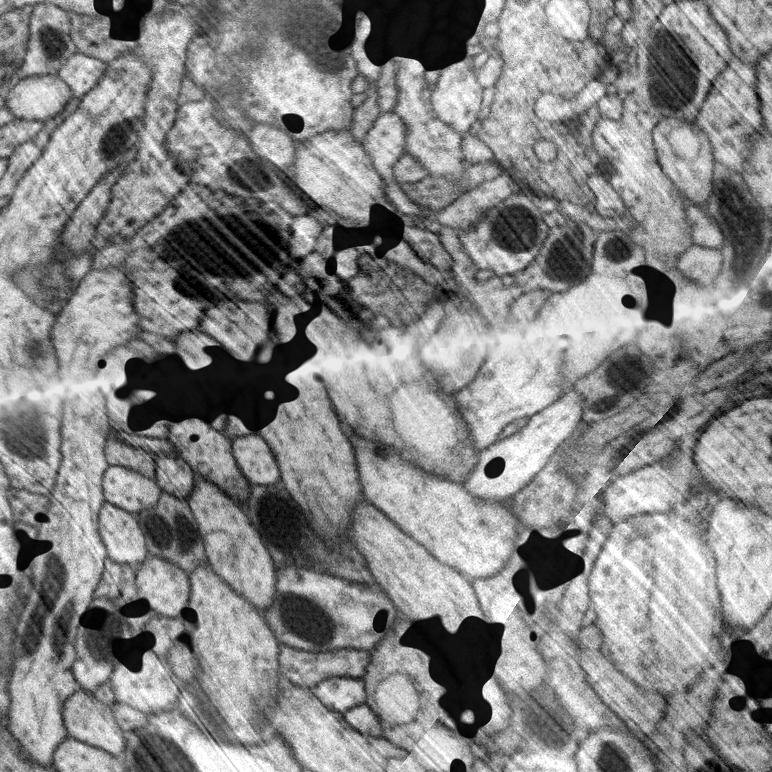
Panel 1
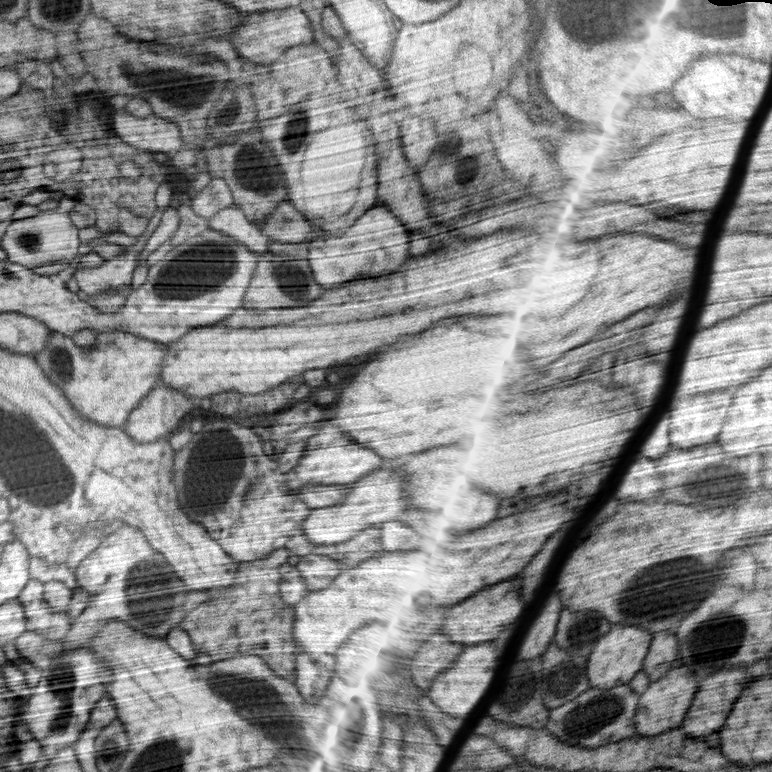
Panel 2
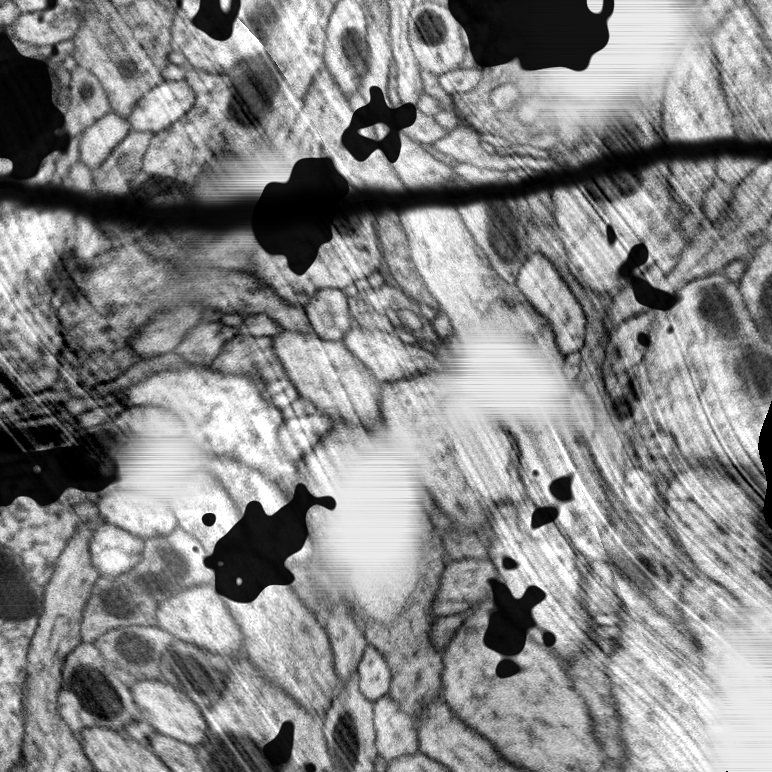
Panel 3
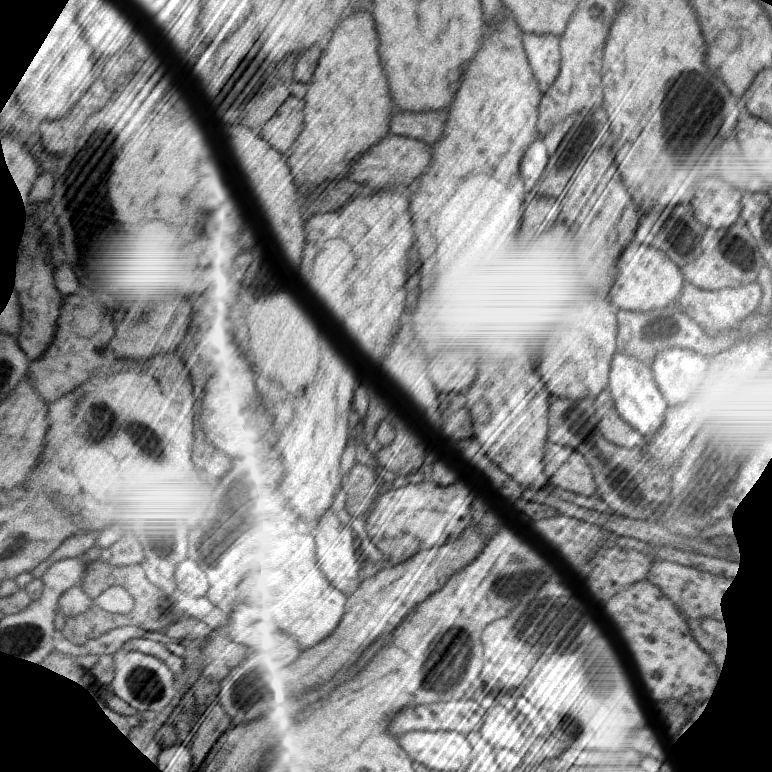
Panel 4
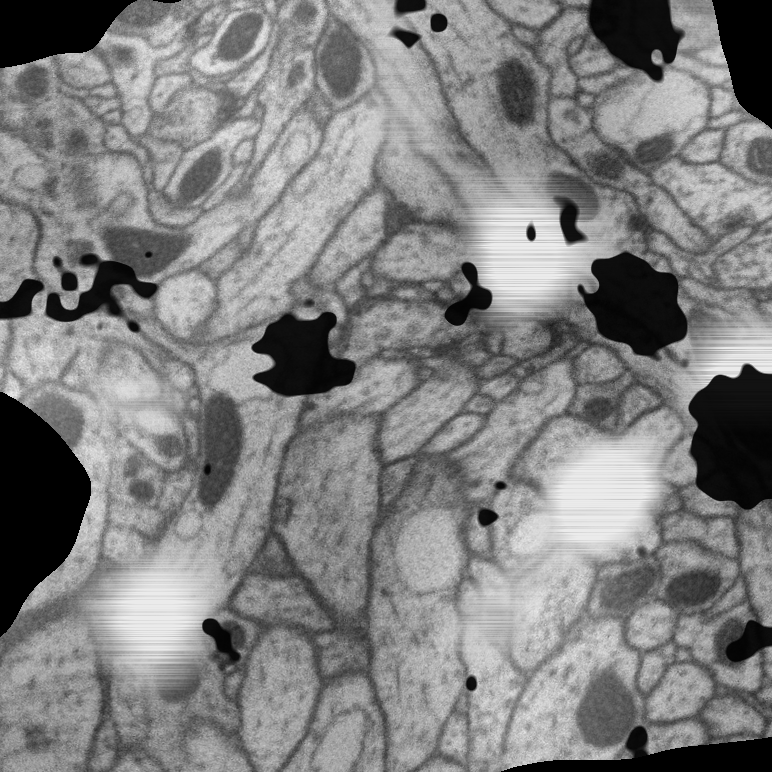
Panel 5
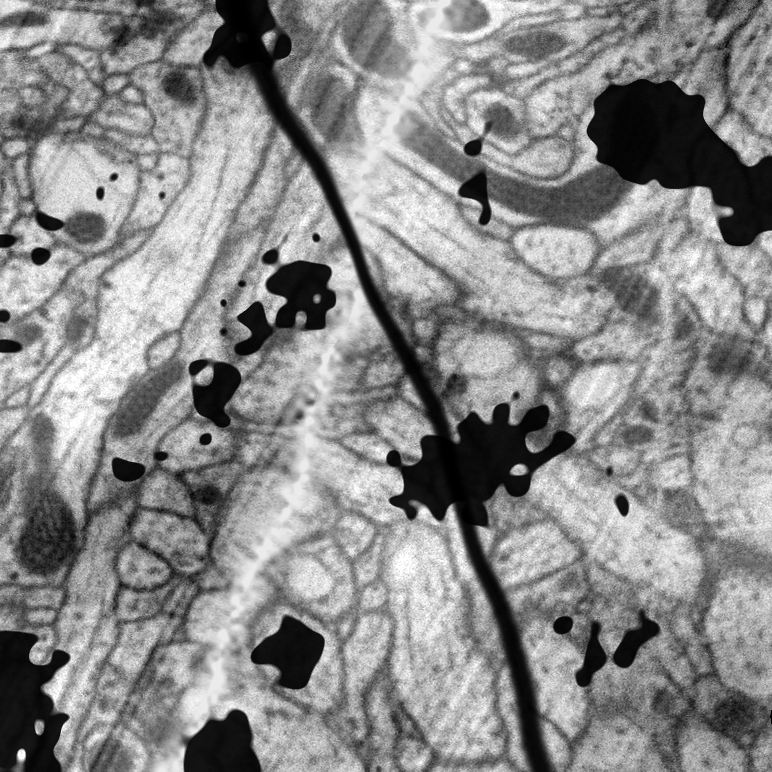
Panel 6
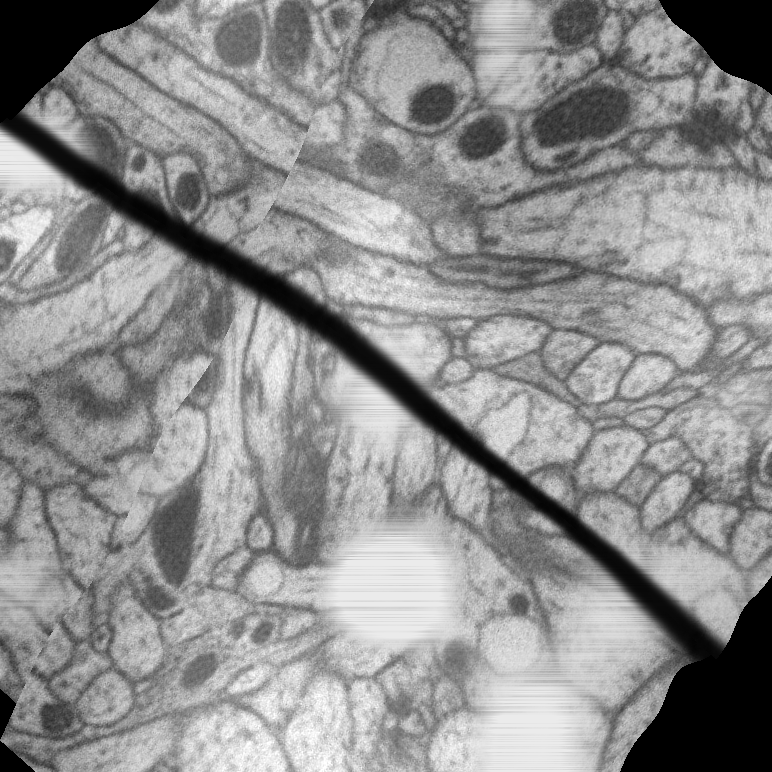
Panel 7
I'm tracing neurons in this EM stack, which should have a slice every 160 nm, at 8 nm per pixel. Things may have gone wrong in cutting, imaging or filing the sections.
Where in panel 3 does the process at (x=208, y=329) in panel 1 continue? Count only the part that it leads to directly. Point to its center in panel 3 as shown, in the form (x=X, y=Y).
(x=390, y=358)

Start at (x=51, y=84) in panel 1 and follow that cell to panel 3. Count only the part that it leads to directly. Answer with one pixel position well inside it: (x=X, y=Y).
(x=96, y=143)

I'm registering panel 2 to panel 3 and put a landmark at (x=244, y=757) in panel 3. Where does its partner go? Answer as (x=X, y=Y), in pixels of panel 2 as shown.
(x=665, y=589)

